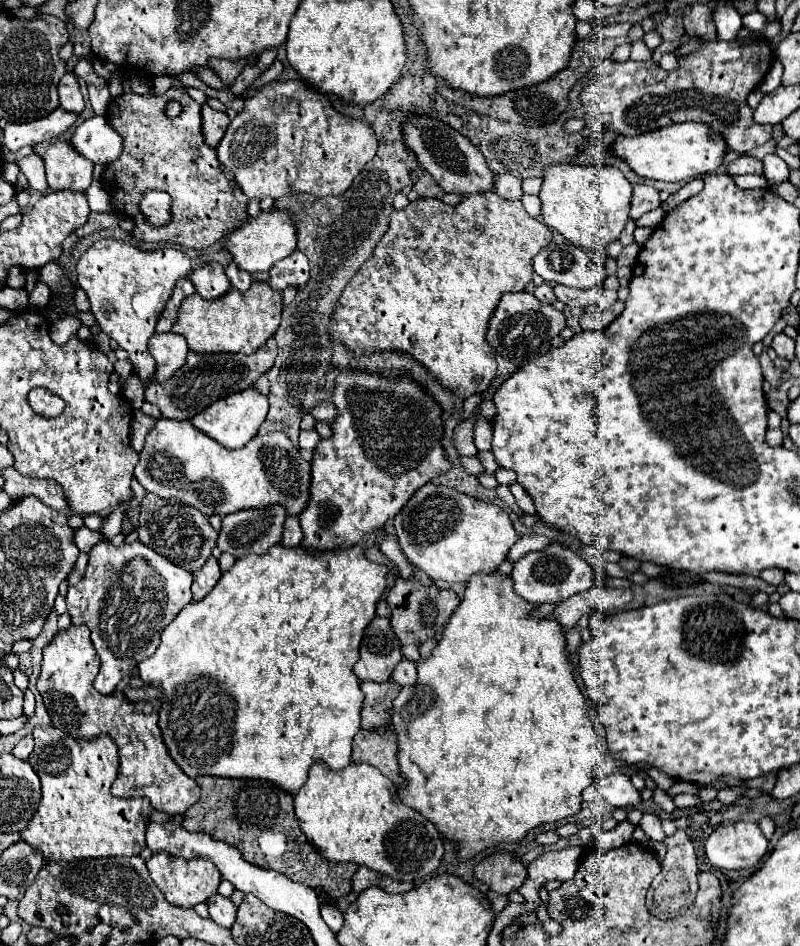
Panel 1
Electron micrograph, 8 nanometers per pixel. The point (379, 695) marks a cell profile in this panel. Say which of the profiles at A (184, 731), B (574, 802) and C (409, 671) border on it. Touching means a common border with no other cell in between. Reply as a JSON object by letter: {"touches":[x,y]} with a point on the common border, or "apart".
{"A":{"touches":[362,703]},"B":{"touches":[391,705]},"C":{"touches":[396,682]}}

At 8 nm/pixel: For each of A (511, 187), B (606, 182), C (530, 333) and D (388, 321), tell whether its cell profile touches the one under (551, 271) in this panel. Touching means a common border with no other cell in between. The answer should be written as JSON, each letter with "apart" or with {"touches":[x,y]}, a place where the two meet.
{"A":"apart","B":{"touches":[579,247]},"C":"apart","D":{"touches":[537,253]}}

